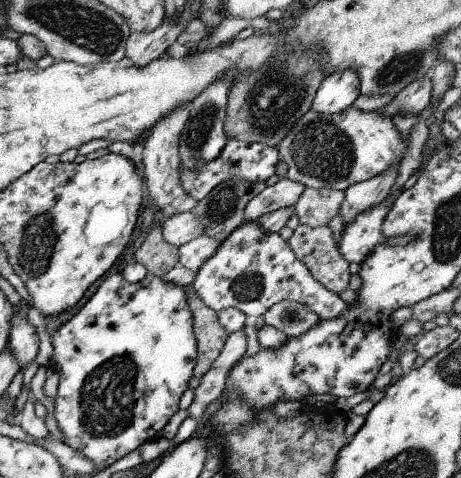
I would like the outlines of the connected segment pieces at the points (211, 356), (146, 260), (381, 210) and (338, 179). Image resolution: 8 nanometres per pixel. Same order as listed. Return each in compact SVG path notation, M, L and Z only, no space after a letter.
M190 285L181 286L185 292L185 302L192 314L193 335L197 356L192 376L203 376L221 353L227 339L227 332L221 328L215 312L207 308Z
M158 222L150 227L143 244L134 251L135 263L142 265L148 274L161 277L178 265L177 248L163 241Z
M388 193L379 204L371 206L367 212L357 214L349 226L342 226L337 251L348 264L361 264L365 256L371 256L377 244L385 244L381 224L395 200L395 194Z
M347 106L337 114L307 110L276 148L287 166L285 177L304 188L345 191L349 186L374 178L389 166L399 166L408 146L399 138L390 118L377 112L361 112Z

